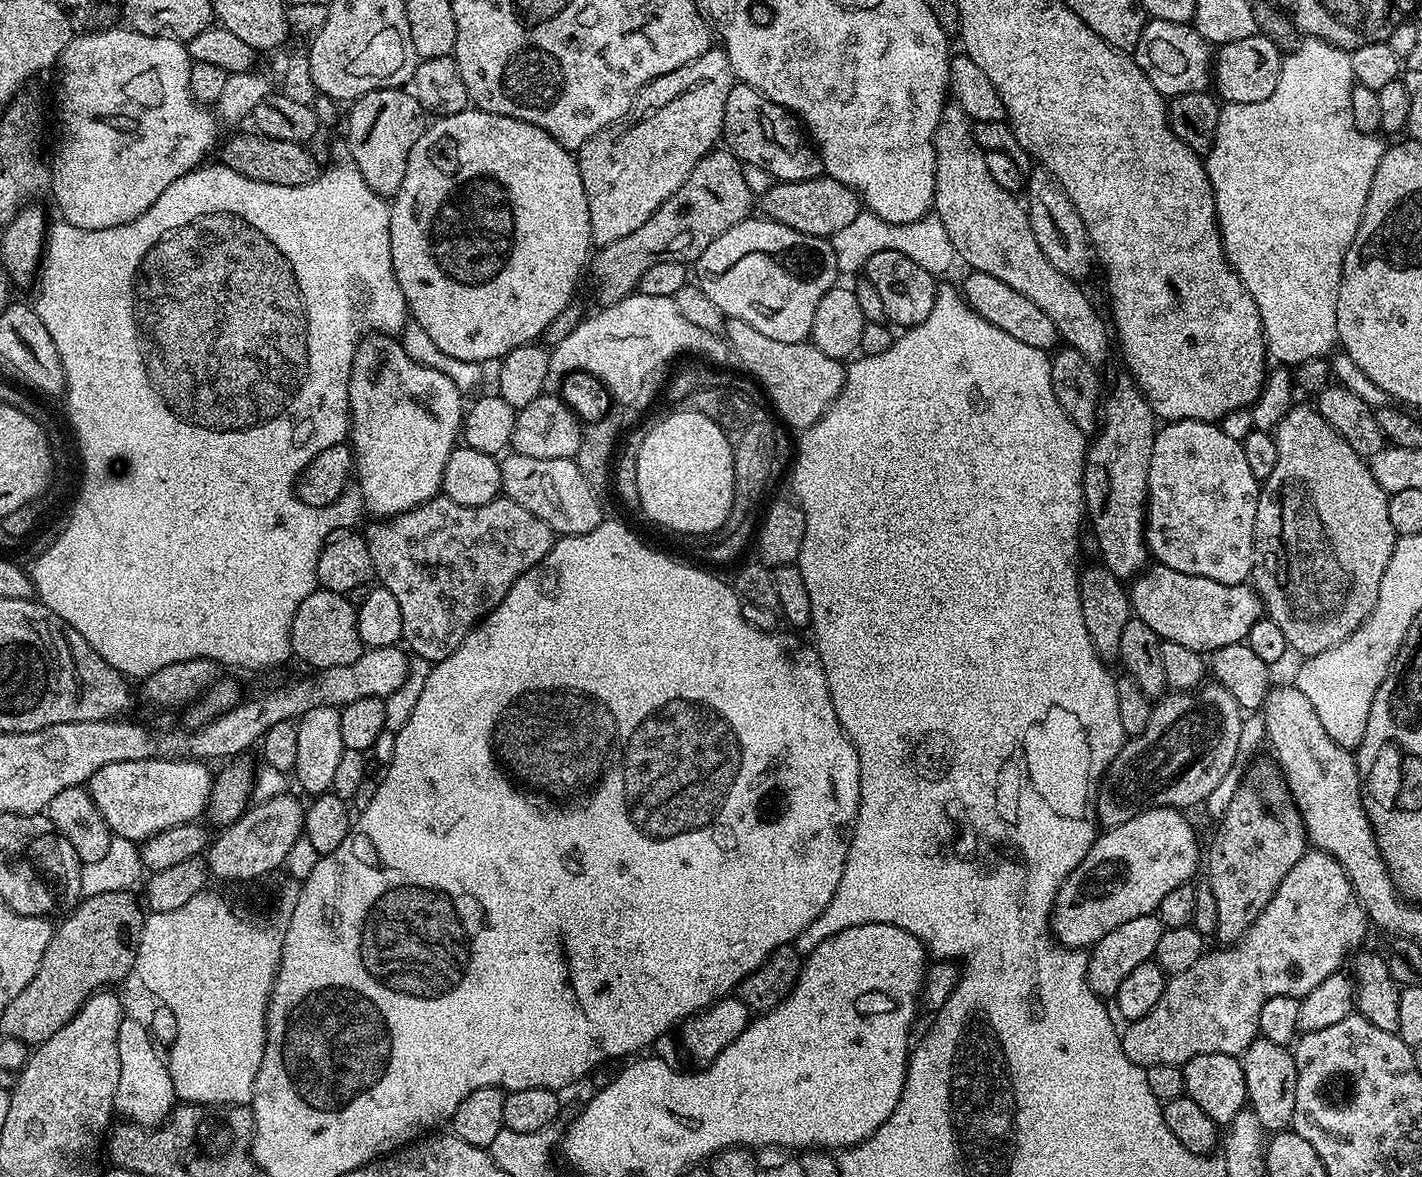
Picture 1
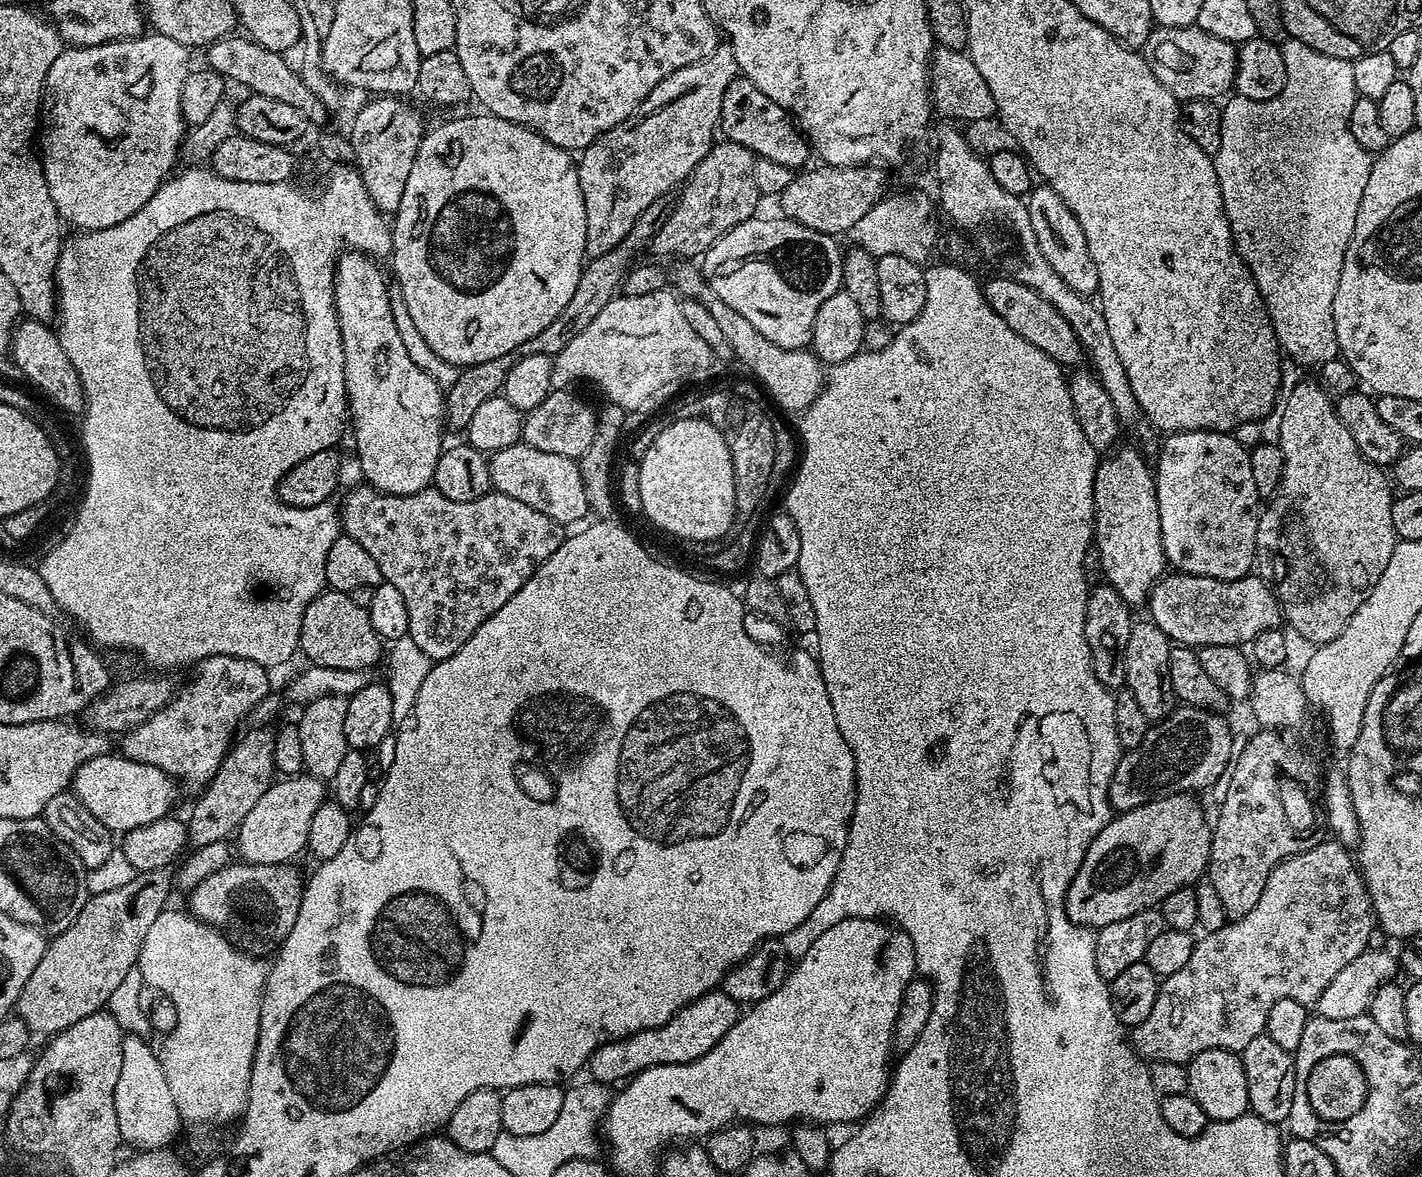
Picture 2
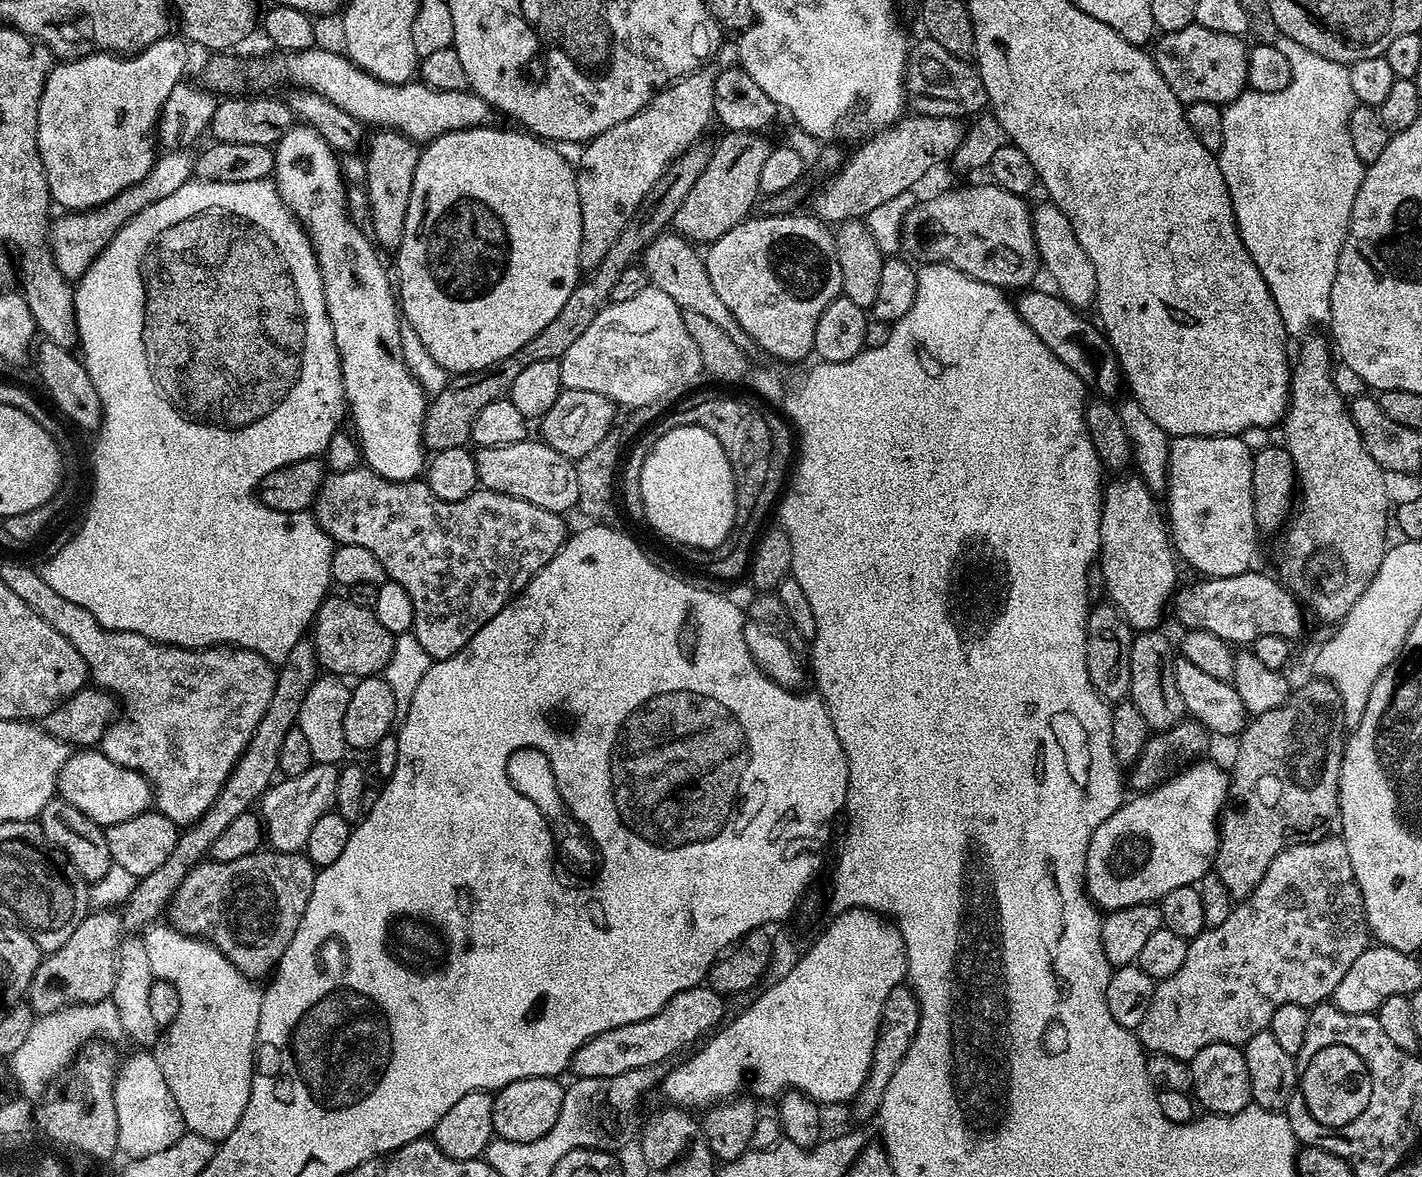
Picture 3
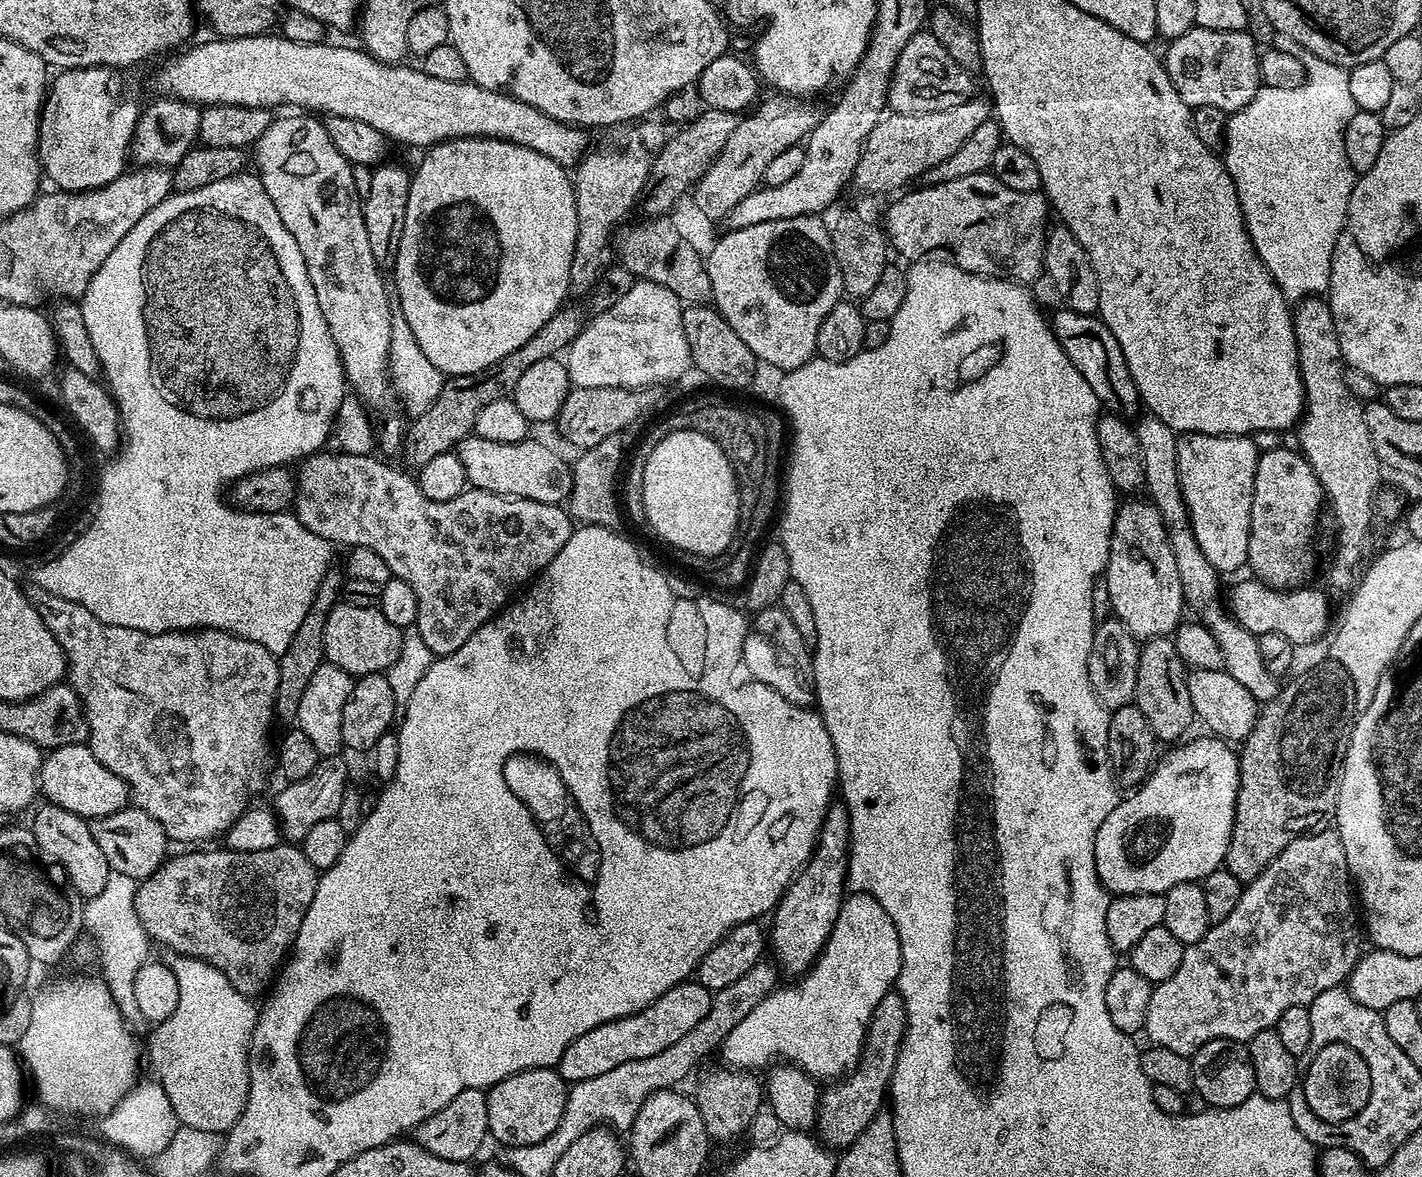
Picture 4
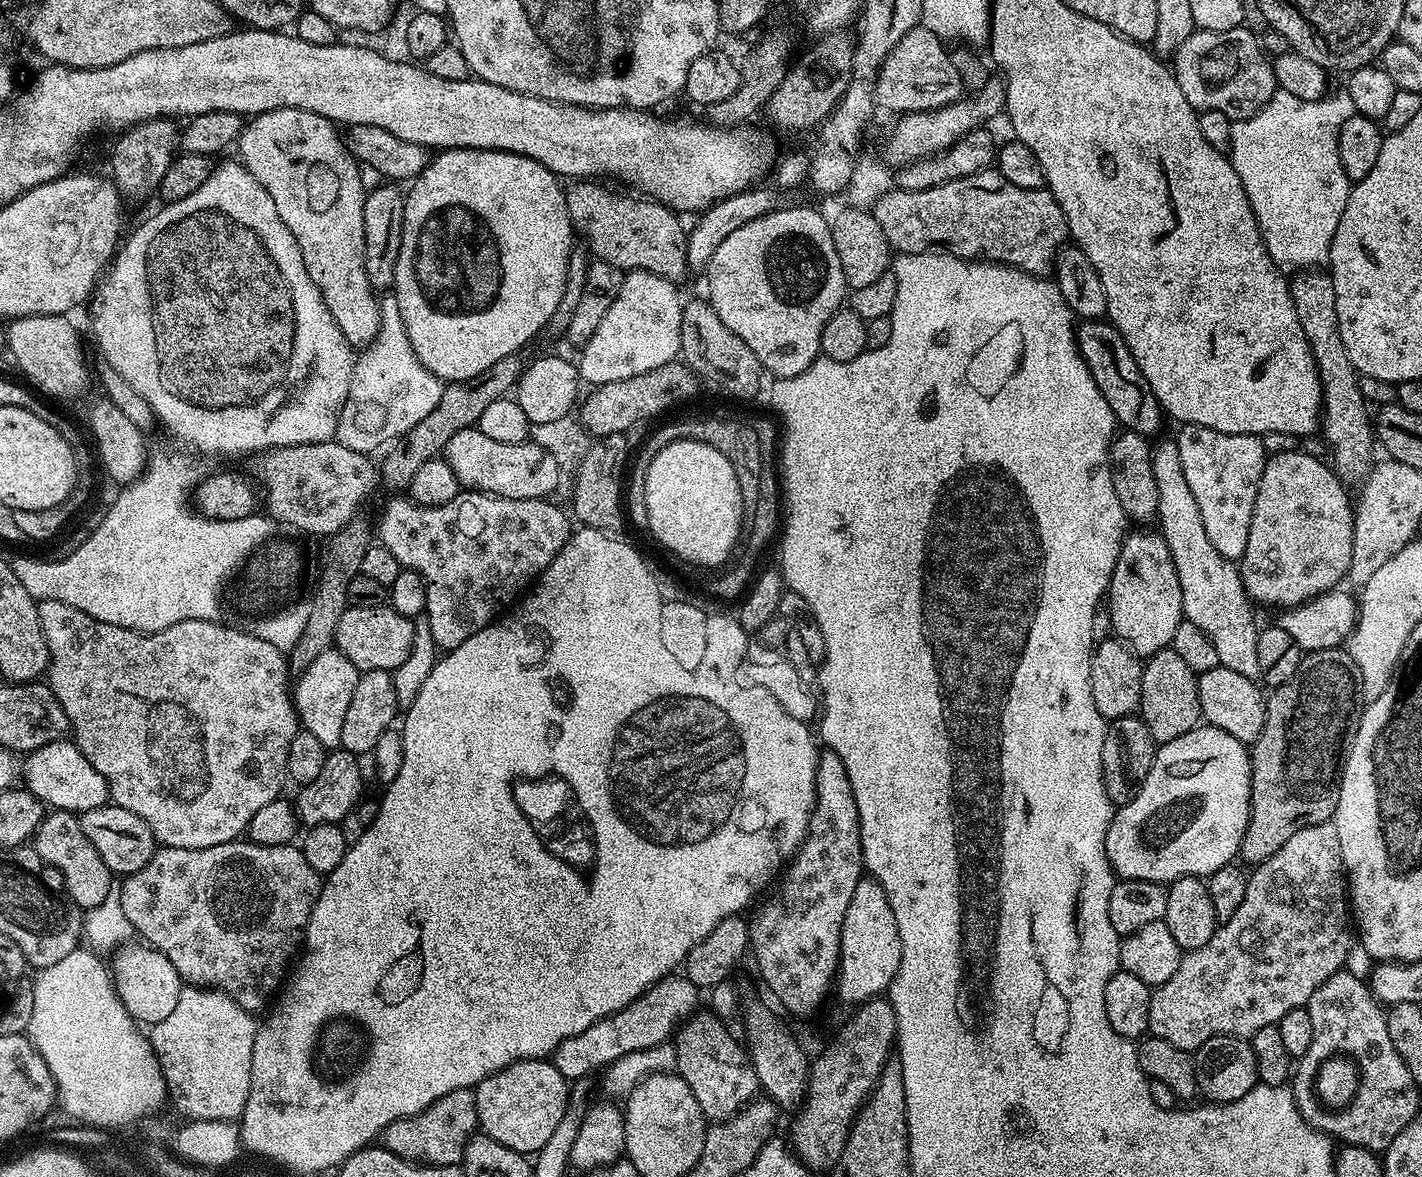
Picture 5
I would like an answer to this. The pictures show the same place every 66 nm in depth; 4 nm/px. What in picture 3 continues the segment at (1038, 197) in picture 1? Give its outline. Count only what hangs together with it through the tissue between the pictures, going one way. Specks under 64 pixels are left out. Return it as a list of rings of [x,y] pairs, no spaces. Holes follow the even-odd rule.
[[[1051,202],[1035,205],[1032,208],[1032,229],[1036,239],[1036,249],[1040,255],[1043,271],[1052,275],[1056,283],[1055,291],[1077,310],[1091,309],[1096,303],[1096,287],[1098,278],[1094,274],[1094,262],[1086,258],[1086,250],[1082,250],[1082,242],[1078,242],[1078,234],[1074,234],[1074,226],[1070,226],[1070,218],[1058,206]]]

